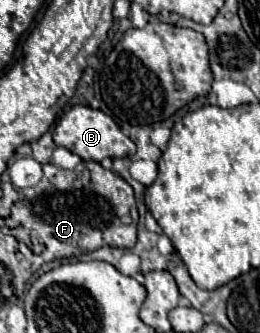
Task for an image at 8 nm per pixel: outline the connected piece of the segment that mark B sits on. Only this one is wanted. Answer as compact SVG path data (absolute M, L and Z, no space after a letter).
M75 105L65 115L59 117L53 131L53 141L59 147L65 147L79 155L83 161L101 161L105 157L133 157L135 155L135 143L121 133L119 125L105 115L103 111L91 109L87 105Z

